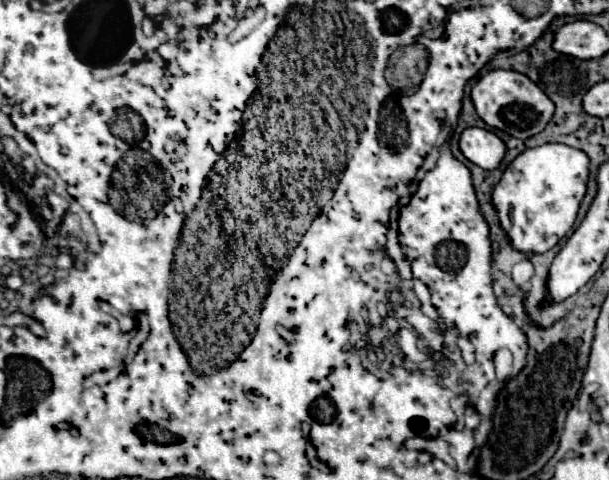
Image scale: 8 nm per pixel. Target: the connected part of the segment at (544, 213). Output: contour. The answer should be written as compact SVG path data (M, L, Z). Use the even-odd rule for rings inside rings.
M543 144L521 152L505 170L501 182L493 190L493 204L499 212L501 226L507 230L513 246L555 246L575 224L577 210L587 192L589 156L567 144Z

